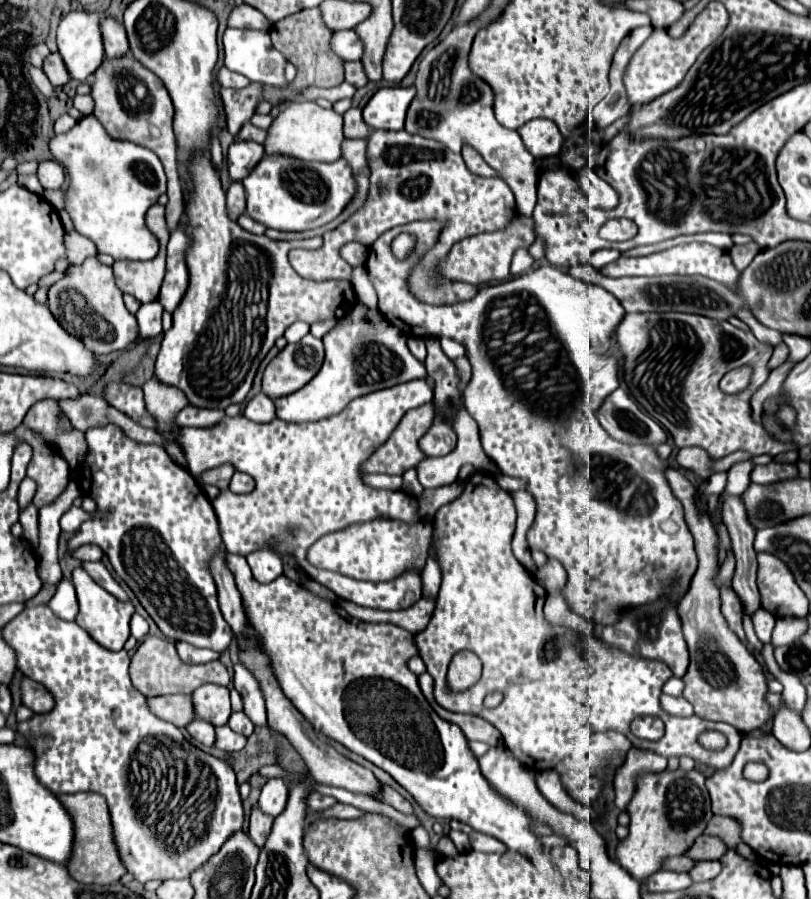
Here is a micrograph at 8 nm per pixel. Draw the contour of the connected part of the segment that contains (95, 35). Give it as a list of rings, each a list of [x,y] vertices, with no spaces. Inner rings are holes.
[[[72,12],[62,18],[56,30],[56,42],[70,78],[78,82],[84,82],[104,58],[96,12]]]

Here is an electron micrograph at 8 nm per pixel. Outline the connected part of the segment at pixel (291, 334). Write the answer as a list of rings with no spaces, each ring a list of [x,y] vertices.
[[[294,322],[288,330],[286,330],[286,334],[284,334],[284,338],[288,340],[288,342],[300,342],[306,334],[308,334],[308,324],[304,324],[304,322]]]

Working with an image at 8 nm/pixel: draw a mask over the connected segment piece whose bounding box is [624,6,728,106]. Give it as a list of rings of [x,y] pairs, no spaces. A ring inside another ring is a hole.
[[[706,6],[680,38],[672,38],[664,30],[654,28],[648,42],[644,42],[632,56],[626,76],[624,76],[630,104],[632,106],[644,104],[672,90],[672,86],[678,86],[684,80],[684,72],[688,72],[688,68],[696,62],[698,54],[724,32],[726,24],[728,24],[728,12],[724,6]]]

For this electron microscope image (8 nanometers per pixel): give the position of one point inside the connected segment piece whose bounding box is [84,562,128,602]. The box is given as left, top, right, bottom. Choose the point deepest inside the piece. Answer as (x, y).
(97, 570)

